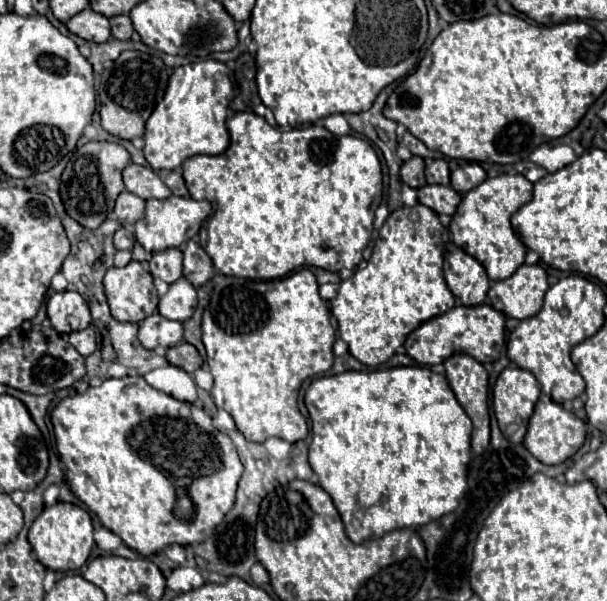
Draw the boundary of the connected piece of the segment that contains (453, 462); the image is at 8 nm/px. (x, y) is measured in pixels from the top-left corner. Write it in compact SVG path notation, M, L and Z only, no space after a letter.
M398 366L388 368L388 370L376 370L376 372L344 372L336 376L322 376L312 380L310 388L306 390L304 404L308 408L310 420L312 420L312 442L310 442L310 466L318 474L318 484L324 488L336 510L342 516L346 536L354 542L360 544L368 538L380 538L386 532L398 530L398 528L408 528L408 526L424 526L432 520L442 518L444 514L450 514L464 490L466 490L466 472L468 472L468 462L470 462L470 434L472 434L472 422L464 408L458 404L452 388L448 386L448 380L444 374L436 374L425 366Z

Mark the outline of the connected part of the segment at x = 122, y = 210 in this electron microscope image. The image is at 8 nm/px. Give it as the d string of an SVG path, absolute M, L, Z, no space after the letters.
M122 192L116 200L116 208L114 208L114 214L118 216L118 222L126 228L134 226L142 216L144 216L144 200L138 198L136 194L132 192Z

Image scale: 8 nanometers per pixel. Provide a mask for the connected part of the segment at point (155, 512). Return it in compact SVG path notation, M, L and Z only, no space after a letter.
M142 376L106 378L100 386L68 396L58 402L50 420L72 494L142 556L156 554L170 544L204 542L234 506L242 464L230 438L212 426L204 410L152 388Z

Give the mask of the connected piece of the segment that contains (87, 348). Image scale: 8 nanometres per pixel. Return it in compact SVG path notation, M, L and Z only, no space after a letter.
M88 326L86 330L78 330L78 332L70 332L68 336L64 336L82 356L88 356L96 350L96 336L94 336L94 328Z

